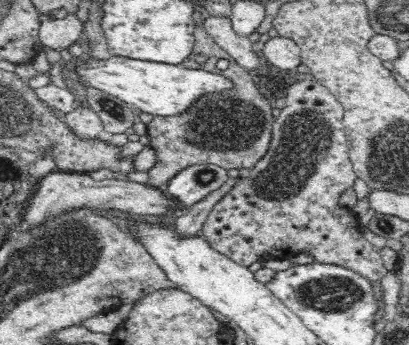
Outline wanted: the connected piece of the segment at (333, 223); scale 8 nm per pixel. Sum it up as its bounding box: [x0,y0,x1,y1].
[202,80,388,282]

